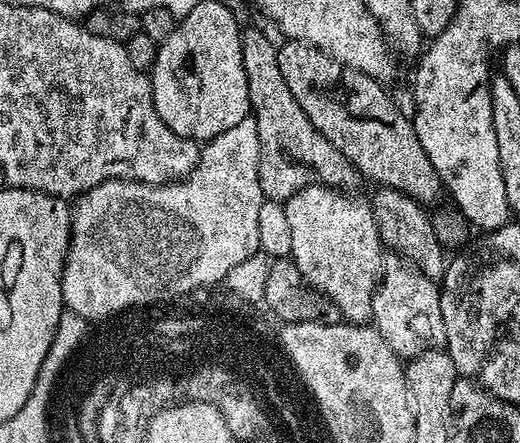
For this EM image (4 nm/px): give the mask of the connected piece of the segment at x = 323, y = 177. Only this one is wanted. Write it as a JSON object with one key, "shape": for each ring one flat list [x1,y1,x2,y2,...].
{"shape":[[245,27,240,33,242,66,246,70,248,107,258,126,258,182,265,200,286,202,306,186,323,184,326,188,352,190,358,181,356,168,329,140,306,118,298,106,282,70,278,67,277,41,272,41,260,28]]}

